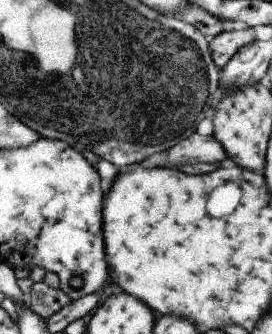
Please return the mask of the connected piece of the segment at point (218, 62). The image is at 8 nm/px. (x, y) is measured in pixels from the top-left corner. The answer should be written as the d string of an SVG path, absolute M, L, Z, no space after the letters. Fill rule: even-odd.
M228 28L215 35L208 42L211 60L217 69L221 69L241 47L254 43L255 41L256 38L251 28L243 29L242 31L233 31Z

